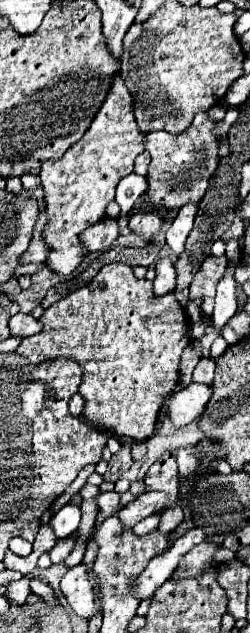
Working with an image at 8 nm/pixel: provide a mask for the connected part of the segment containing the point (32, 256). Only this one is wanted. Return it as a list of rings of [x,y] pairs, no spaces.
[[[41,211],[35,225],[35,235],[31,239],[31,247],[27,249],[27,255],[23,255],[23,263],[41,263],[49,257],[49,245],[43,239],[45,223],[47,223],[47,211]]]

